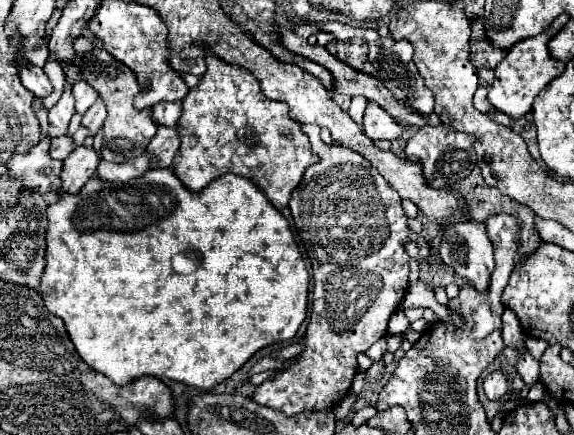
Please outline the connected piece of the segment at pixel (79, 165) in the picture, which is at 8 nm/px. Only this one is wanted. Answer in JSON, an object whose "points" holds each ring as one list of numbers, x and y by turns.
{"points":[[79,147,63,161,63,187,61,191,77,193,87,179,91,179,99,165,99,153,93,147]]}

